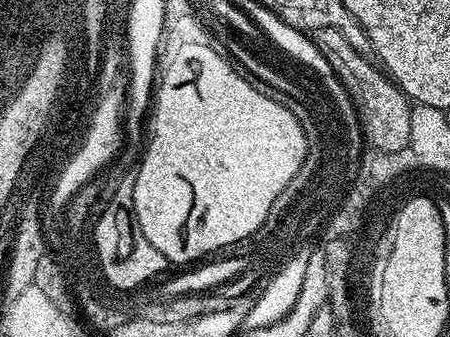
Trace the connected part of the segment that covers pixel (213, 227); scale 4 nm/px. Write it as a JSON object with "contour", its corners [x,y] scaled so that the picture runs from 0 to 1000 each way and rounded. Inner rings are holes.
{"contour":[[[449,107],[422,110],[431,113],[396,113],[389,125],[371,122],[367,134],[358,139],[356,228],[347,243],[347,288],[338,303],[338,350],[342,338],[342,401],[336,404],[333,424],[322,424],[320,454],[313,460],[311,478],[304,484],[304,513],[298,519],[300,552],[293,567],[293,620],[298,626],[298,638],[307,644],[307,662],[320,688],[320,700],[329,700],[329,712],[336,718],[338,736],[347,736],[347,748],[356,748],[364,757],[371,780],[378,783],[387,783],[387,777],[422,777],[413,783],[431,783],[442,772],[467,760],[456,760],[456,754],[467,754],[473,742],[493,742],[500,730],[516,727],[518,718],[538,718],[540,712],[551,709],[556,694],[569,688],[571,680],[578,680],[587,641],[593,638],[593,620],[604,614],[600,605],[602,588],[609,588],[609,579],[613,579],[620,567],[631,564],[640,540],[658,522],[658,510],[667,507],[667,493],[676,487],[676,392],[671,389],[671,365],[667,353],[658,344],[649,344],[649,332],[640,332],[640,320],[622,320],[622,309],[613,309],[613,297],[593,297],[584,279],[569,273],[569,261],[560,261],[560,249],[551,249],[551,237],[542,237],[536,226],[524,226],[524,214],[516,214],[516,202],[507,202],[507,178],[498,178],[491,166],[487,166],[482,145],[478,145],[473,134],[464,136],[464,131],[449,116]]]}

